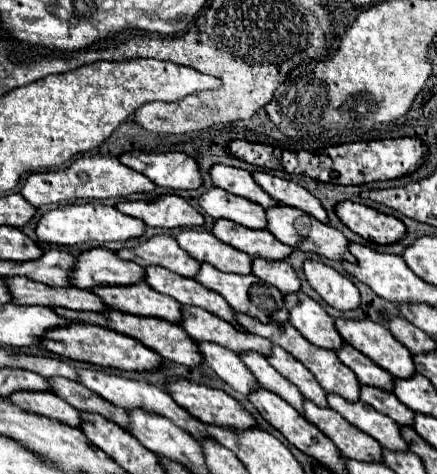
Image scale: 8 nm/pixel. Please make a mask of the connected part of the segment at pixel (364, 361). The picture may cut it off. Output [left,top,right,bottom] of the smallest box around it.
[337,344,393,392]

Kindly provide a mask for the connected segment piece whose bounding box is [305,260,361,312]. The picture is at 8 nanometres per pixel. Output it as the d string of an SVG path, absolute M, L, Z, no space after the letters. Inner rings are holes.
M307 260L305 276L307 276L309 284L313 286L313 290L317 294L321 294L321 298L329 306L343 310L343 312L359 308L361 296L359 296L357 286L347 276L341 276L337 270L333 270L331 266Z

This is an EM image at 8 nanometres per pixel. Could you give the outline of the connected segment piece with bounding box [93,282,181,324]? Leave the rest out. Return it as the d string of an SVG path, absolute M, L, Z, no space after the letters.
M145 282L133 286L101 286L93 288L93 292L113 310L135 316L153 316L175 324L181 322L181 304L171 296L155 292Z

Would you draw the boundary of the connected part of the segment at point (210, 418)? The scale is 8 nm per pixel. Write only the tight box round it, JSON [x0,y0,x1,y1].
[167,380,257,430]

